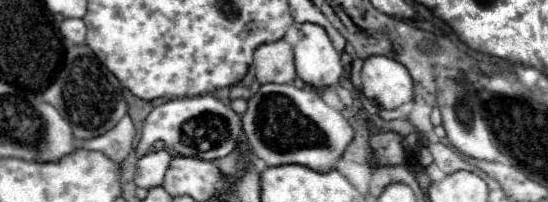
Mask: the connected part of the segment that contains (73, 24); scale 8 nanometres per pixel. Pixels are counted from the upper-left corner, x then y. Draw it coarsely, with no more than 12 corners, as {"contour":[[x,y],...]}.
{"contour":[[63,19],[61,33],[73,43],[85,43],[83,19]]}

